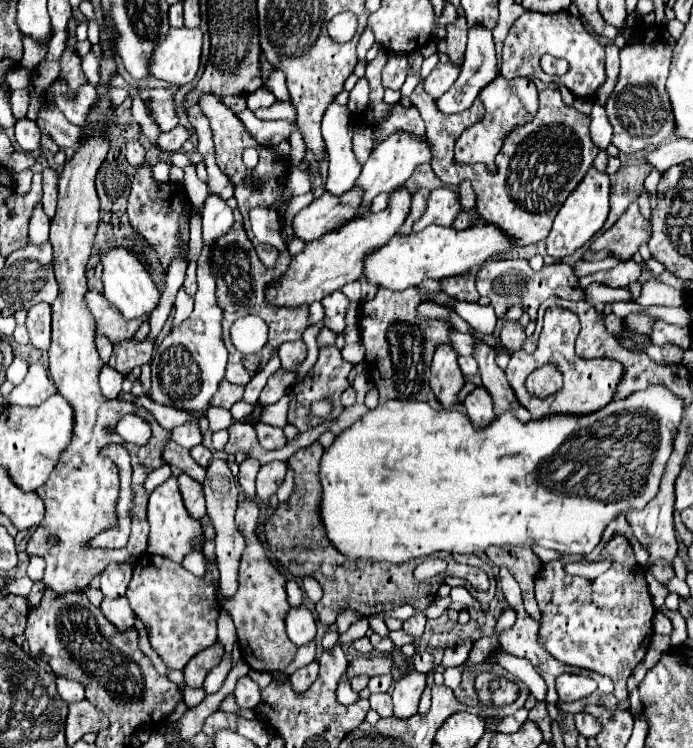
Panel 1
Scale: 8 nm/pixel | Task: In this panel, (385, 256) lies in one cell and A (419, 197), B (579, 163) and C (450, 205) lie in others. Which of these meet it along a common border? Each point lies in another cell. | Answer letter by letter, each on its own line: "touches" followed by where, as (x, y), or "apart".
A: touches (404, 235)
B: touches (501, 230)
C: touches (432, 224)

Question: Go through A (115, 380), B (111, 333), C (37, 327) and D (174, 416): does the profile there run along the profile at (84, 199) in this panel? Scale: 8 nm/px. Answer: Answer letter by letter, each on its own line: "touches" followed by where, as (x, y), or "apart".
A: touches (100, 386)
B: touches (90, 313)
C: touches (51, 328)
D: touches (152, 415)

